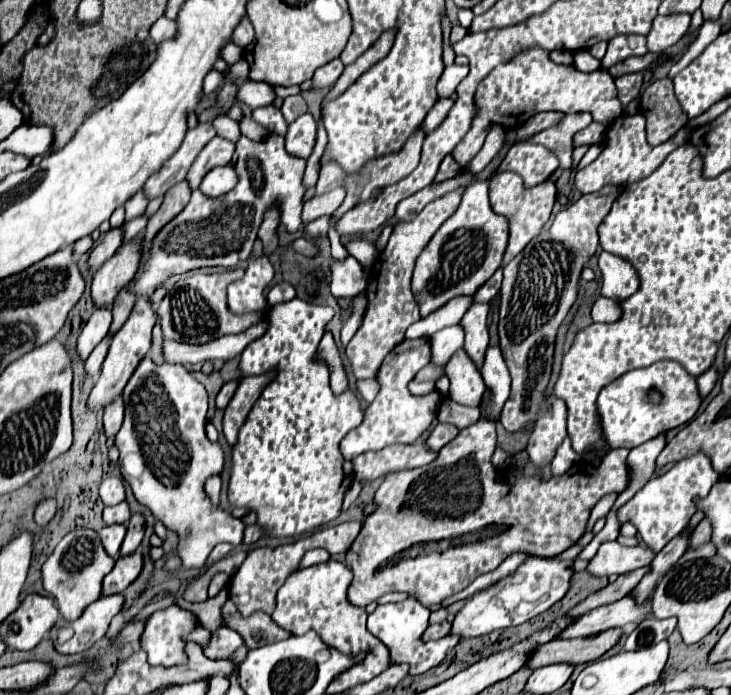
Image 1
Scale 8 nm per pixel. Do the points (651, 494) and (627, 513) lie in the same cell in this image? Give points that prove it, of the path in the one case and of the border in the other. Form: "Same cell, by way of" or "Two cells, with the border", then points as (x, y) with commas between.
Same cell, by way of (637, 501)

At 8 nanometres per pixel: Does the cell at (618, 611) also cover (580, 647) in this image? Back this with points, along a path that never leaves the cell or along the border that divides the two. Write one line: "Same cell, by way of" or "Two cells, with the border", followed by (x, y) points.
Two cells, with the border (557, 637), (562, 639), (586, 638), (611, 628), (622, 627)

